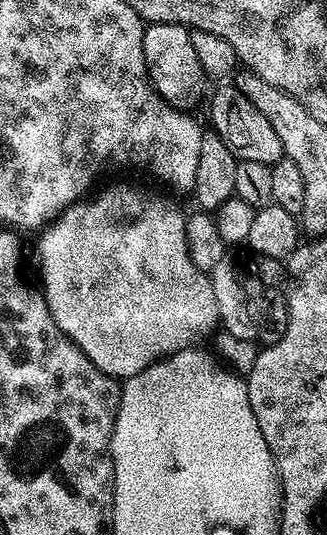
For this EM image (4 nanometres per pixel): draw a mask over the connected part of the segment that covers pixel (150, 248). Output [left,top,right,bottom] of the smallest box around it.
[37,185,219,379]

